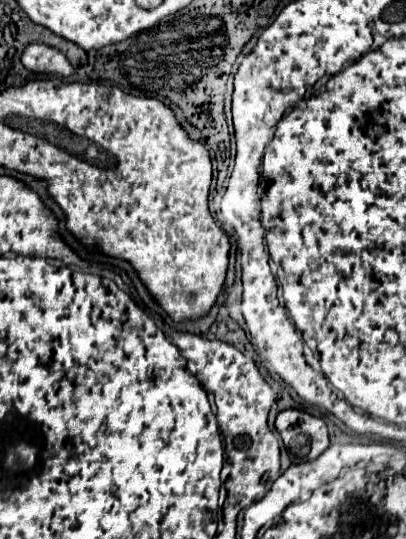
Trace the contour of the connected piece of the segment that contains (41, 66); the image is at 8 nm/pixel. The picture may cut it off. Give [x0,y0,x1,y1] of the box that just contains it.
[21,42,73,78]

